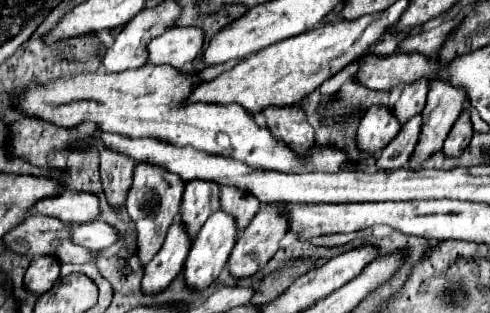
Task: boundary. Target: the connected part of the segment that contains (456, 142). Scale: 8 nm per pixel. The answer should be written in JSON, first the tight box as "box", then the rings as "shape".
{"box":[442,111,474,157],"shape":[[[464,111],[464,113],[458,117],[458,121],[454,123],[450,135],[446,137],[442,153],[444,153],[446,157],[458,157],[458,155],[462,155],[462,151],[468,147],[468,143],[470,143],[470,139],[472,139],[472,133],[474,133],[474,131],[472,131],[470,117],[468,117],[468,113]]]}

